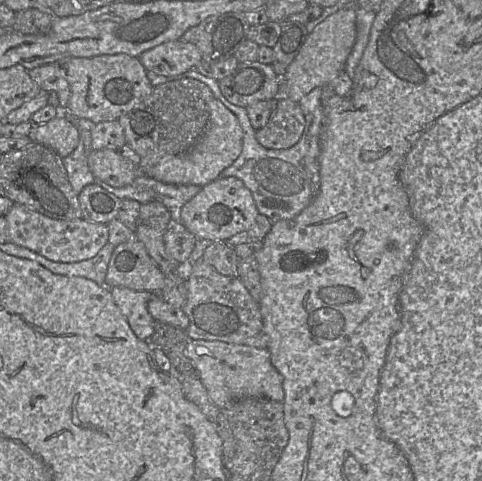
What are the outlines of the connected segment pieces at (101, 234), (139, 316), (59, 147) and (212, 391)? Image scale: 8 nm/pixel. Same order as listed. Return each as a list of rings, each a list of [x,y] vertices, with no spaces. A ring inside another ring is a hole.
[[[12,204],[5,214],[8,242],[28,248],[55,262],[73,263],[94,257],[108,242],[108,226],[83,218],[56,220],[21,204]]]
[[[127,287],[109,288],[112,298],[127,319],[135,335],[149,341],[154,333],[155,319],[148,310],[148,301],[153,293]]]
[[[60,113],[46,123],[33,127],[33,142],[50,148],[61,158],[71,154],[79,143],[79,128],[76,120]]]
[[[192,339],[186,348],[195,373],[212,402],[220,409],[229,408],[243,398],[265,397],[277,402],[284,401],[283,376],[273,365],[267,348]]]

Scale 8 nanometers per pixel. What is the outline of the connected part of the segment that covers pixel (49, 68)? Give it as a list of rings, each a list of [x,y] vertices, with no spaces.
[[[50,63],[28,71],[30,78],[42,92],[55,91],[59,99],[58,111],[66,110],[70,88],[59,63]]]

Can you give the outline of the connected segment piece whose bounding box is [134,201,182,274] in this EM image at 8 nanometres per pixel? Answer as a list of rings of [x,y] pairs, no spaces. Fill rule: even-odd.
[[[161,202],[143,203],[140,205],[134,231],[134,238],[143,243],[164,274],[182,270],[182,265],[169,257],[165,251],[164,232],[170,220],[170,212]]]

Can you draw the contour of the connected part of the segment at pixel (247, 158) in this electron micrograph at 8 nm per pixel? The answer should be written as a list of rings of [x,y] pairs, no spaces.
[[[196,69],[167,77],[147,71],[147,77],[152,86],[183,78],[199,80],[210,88],[216,99],[236,115],[243,131],[242,151],[233,164],[222,171],[220,177],[240,179],[251,191],[259,213],[272,222],[292,219],[316,197],[320,188],[320,138],[325,122],[321,103],[322,87],[315,87],[298,102],[305,118],[304,130],[299,141],[287,149],[269,149],[257,141],[256,130],[250,122],[246,108],[229,102],[222,94],[217,80],[202,75]]]

